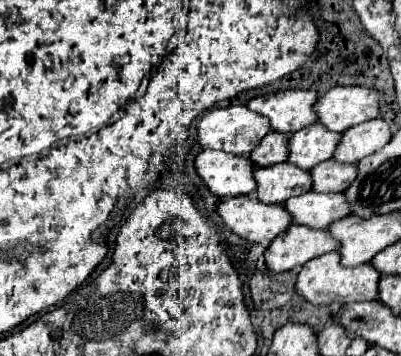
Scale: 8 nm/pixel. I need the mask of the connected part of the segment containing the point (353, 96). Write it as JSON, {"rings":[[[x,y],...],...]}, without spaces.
{"rings":[[[336,86],[316,102],[318,122],[334,132],[344,132],[350,126],[380,116],[376,88],[368,86]]]}

